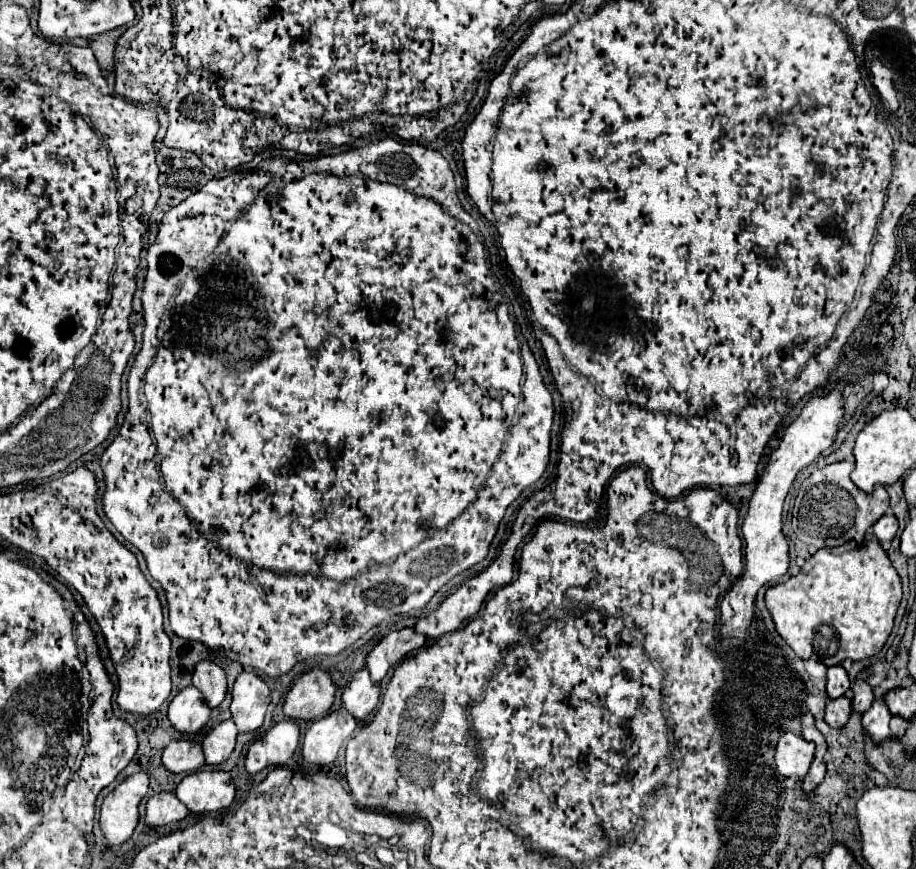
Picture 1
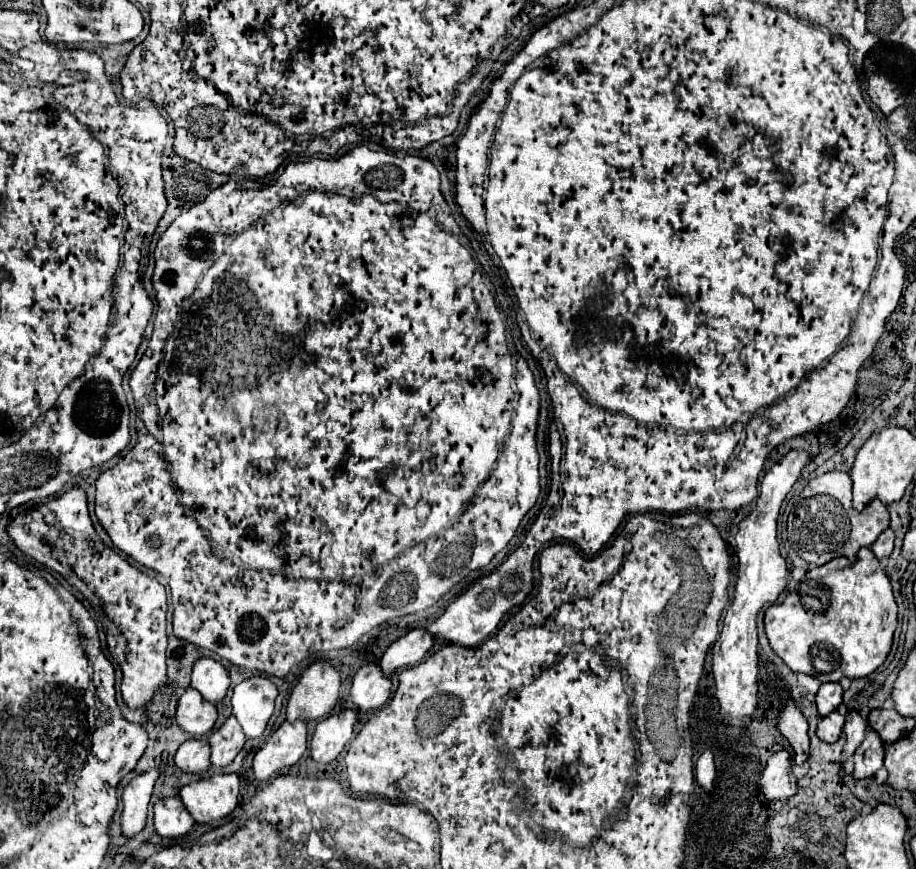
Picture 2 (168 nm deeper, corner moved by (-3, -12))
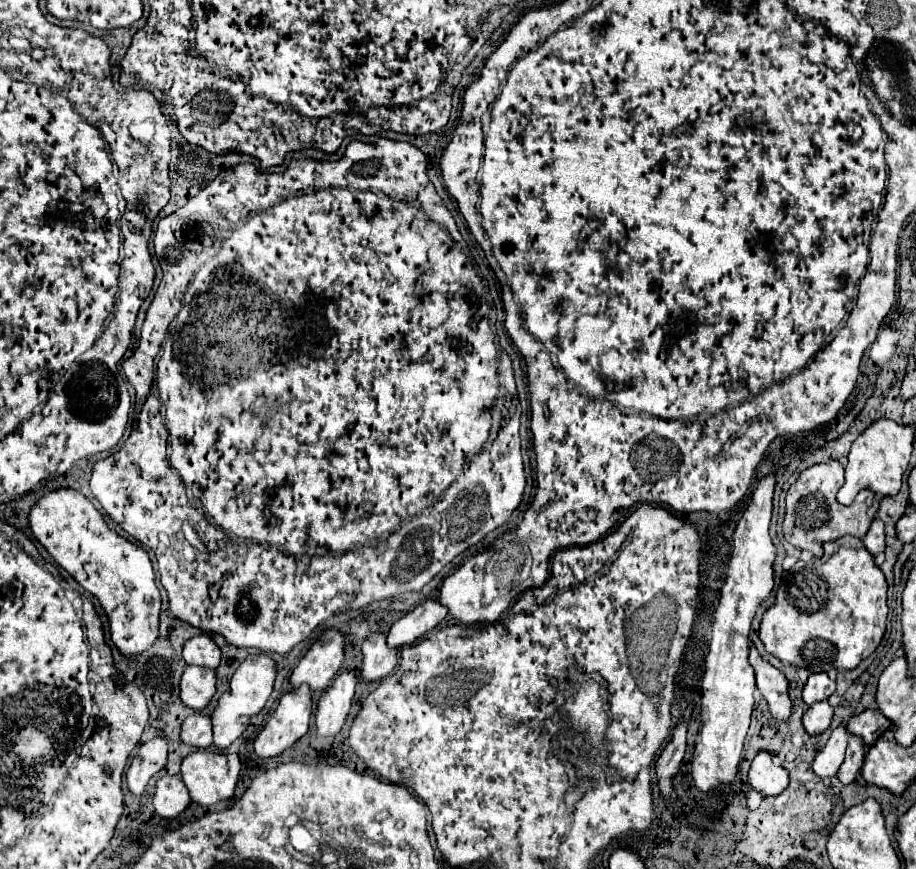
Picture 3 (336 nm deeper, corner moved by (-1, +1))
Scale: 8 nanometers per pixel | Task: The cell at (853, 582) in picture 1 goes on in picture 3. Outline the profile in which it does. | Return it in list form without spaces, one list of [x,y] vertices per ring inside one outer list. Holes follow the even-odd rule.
[[[846,535],[842,539],[838,539],[834,543],[834,553],[826,559],[826,561],[818,561],[818,559],[810,559],[810,561],[798,561],[796,563],[796,569],[790,569],[788,573],[794,573],[798,575],[796,581],[788,581],[788,585],[780,585],[778,591],[776,591],[776,599],[772,603],[772,607],[766,609],[766,613],[762,615],[762,623],[760,623],[760,639],[766,647],[766,651],[774,657],[778,657],[780,661],[784,663],[792,663],[796,667],[804,667],[808,671],[814,671],[814,673],[820,673],[820,671],[830,671],[832,667],[836,669],[854,669],[860,665],[860,661],[864,661],[866,657],[870,657],[876,647],[880,645],[884,633],[886,633],[886,615],[888,615],[888,605],[886,605],[886,591],[888,591],[888,585],[886,585],[886,579],[884,579],[884,573],[880,571],[880,567],[874,563],[874,557],[872,553],[868,553],[868,549],[864,549],[864,543],[858,539],[858,537],[852,537],[852,535]]]

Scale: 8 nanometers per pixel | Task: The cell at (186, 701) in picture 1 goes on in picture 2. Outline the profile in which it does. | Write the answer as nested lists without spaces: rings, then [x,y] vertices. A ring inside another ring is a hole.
[[[190,688],[178,700],[176,720],[190,736],[200,738],[212,730],[216,722],[216,706],[206,702],[198,690]]]

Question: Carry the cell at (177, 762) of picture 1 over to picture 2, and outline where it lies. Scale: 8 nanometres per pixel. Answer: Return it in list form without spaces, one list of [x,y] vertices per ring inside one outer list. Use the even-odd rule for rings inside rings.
[[[206,738],[186,740],[176,752],[176,766],[182,772],[206,772],[210,766],[210,744]]]

